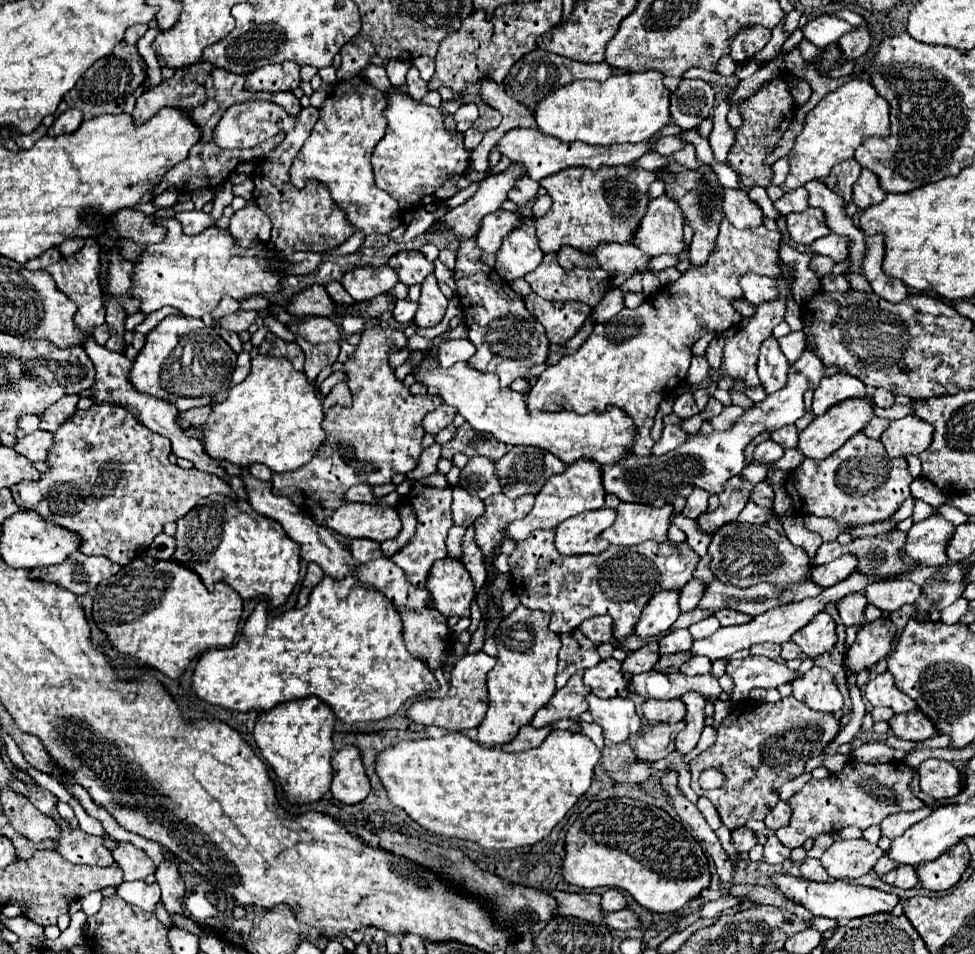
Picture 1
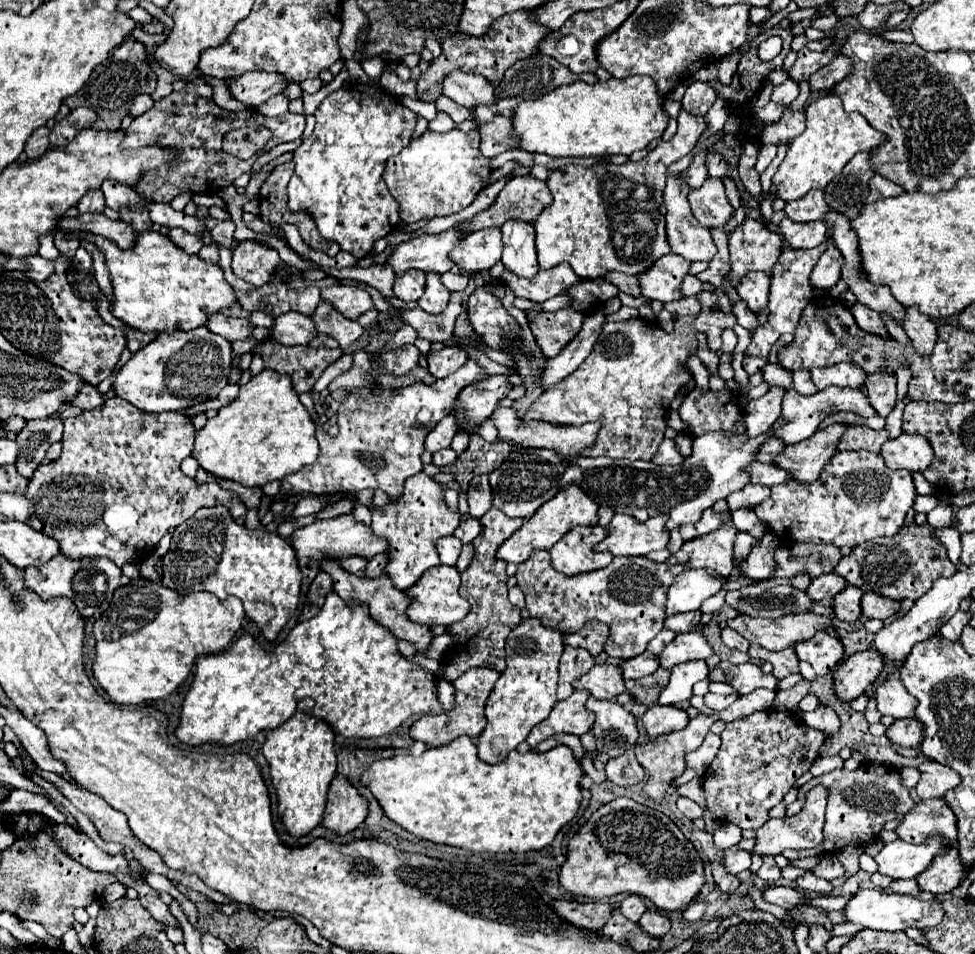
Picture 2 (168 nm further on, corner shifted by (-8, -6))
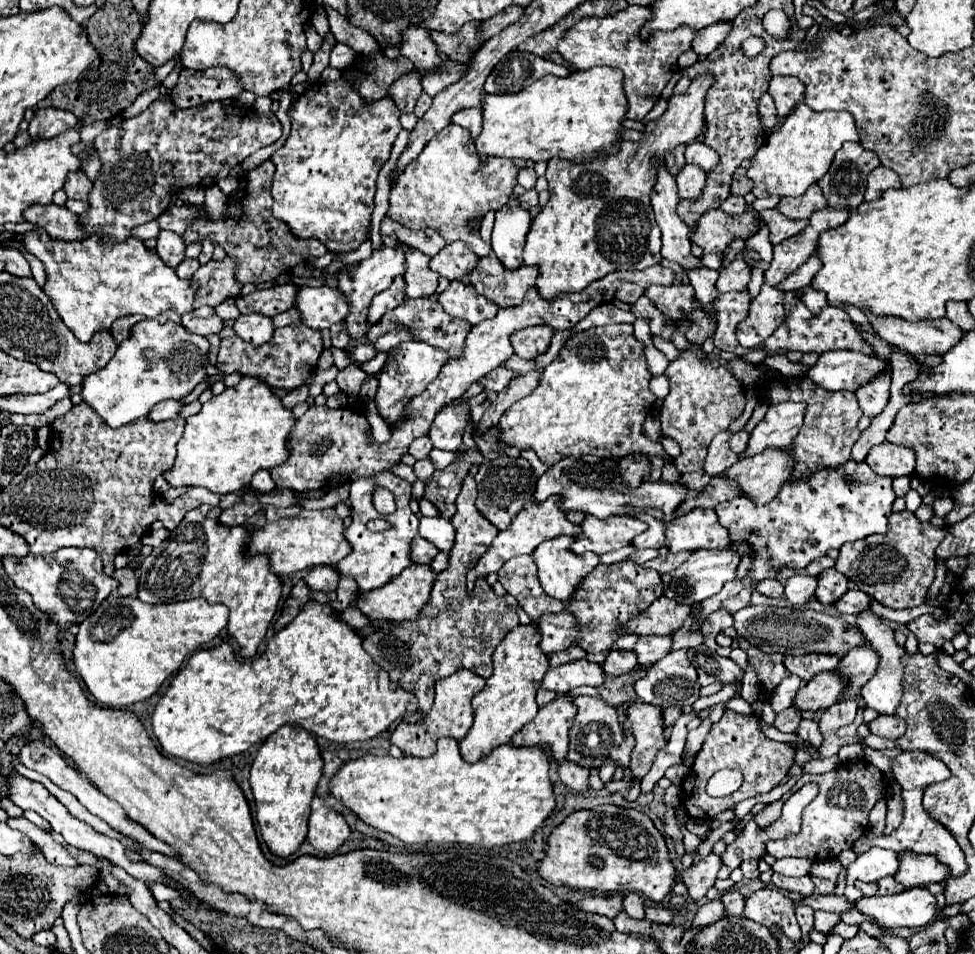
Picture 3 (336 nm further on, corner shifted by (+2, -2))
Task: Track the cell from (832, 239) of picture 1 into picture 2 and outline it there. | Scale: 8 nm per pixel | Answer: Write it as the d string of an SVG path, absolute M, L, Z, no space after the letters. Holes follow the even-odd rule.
M827 241L827 251L821 255L819 263L813 267L811 285L821 289L835 285L841 277L841 267L843 267L843 255L839 253L833 241Z

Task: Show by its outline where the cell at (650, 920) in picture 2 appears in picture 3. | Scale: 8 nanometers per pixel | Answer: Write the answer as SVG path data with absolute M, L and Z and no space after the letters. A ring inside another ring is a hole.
M651 905L647 907L647 915L649 921L653 923L671 923L673 921L673 909L671 907L663 907L663 905Z

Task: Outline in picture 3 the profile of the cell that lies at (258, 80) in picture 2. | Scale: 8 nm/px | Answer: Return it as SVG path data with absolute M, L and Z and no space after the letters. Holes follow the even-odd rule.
M183 69L177 85L167 91L177 109L189 109L209 101L235 99L239 93L243 93L243 89L237 89L237 77L233 77L229 69L207 69L205 73Z

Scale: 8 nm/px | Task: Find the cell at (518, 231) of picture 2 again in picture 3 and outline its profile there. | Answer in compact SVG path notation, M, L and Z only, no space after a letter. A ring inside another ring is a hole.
M505 205L495 213L491 245L495 255L507 269L521 267L523 263L521 253L523 253L523 245L525 245L525 237L529 233L531 221L533 217L523 207Z

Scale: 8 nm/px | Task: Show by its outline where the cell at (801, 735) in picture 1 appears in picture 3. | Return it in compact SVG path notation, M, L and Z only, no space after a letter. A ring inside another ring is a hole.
M725 711L721 721L713 723L701 751L697 753L685 781L681 783L681 807L693 819L701 819L701 821L713 819L717 813L729 807L735 807L743 799L769 793L775 785L783 781L793 761L795 761L795 749L787 743L777 743L777 741L767 739L761 733L759 721L755 715L739 715L737 711ZM719 769L739 769L745 775L745 781L739 787L739 791L735 791L733 795L725 799L713 799L705 793L707 779Z

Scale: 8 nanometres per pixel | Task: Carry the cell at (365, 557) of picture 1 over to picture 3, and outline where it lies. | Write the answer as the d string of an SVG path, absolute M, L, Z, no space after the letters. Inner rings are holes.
M319 565L319 567L313 567L303 579L305 579L305 583L311 591L329 593L329 591L337 589L337 583L339 583L341 577L337 577L337 571L333 567Z

